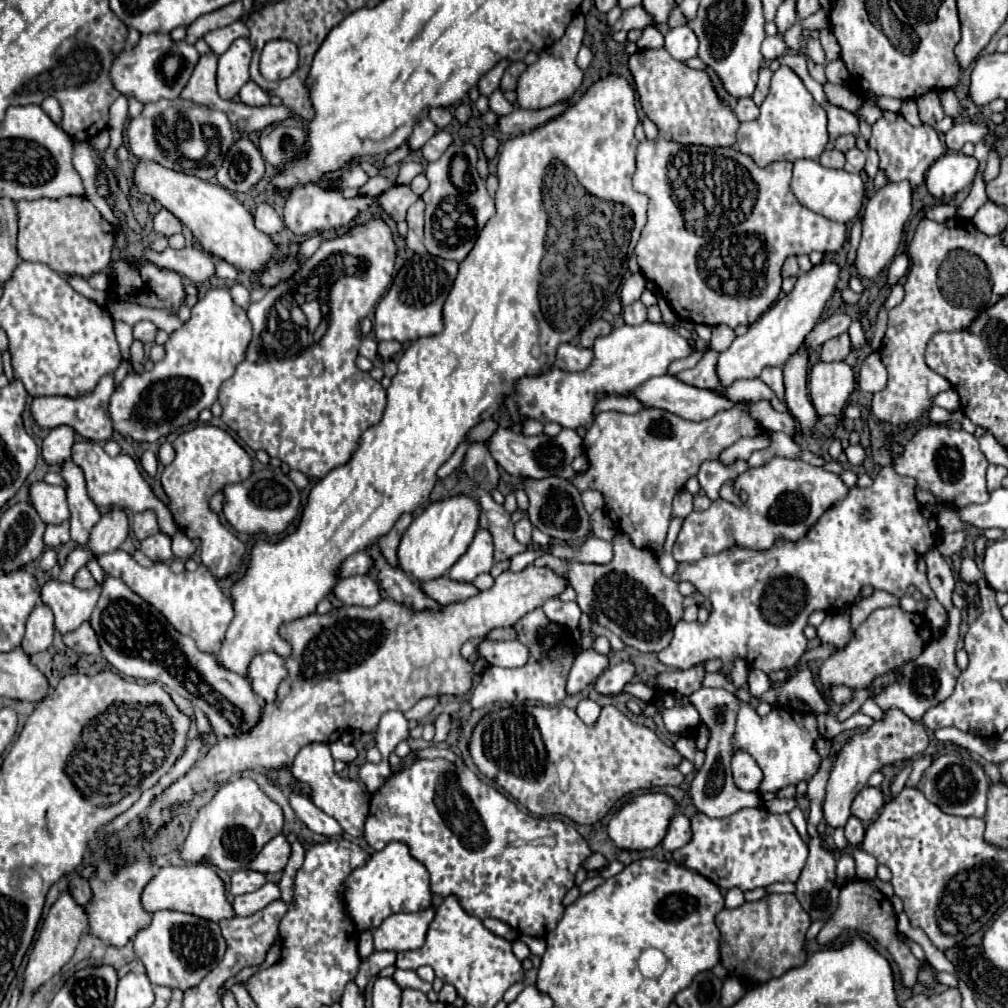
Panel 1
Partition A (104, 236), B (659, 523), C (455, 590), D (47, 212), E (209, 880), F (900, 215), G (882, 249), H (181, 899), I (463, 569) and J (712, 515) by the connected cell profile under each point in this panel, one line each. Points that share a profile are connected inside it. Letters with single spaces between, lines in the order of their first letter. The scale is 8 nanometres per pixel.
A D
B
C
E H
F G
I
J

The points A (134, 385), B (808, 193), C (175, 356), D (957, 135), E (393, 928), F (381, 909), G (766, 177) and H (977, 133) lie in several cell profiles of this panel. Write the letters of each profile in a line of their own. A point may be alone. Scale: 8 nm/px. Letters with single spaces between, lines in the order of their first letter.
A C
B
D H
E
F
G

